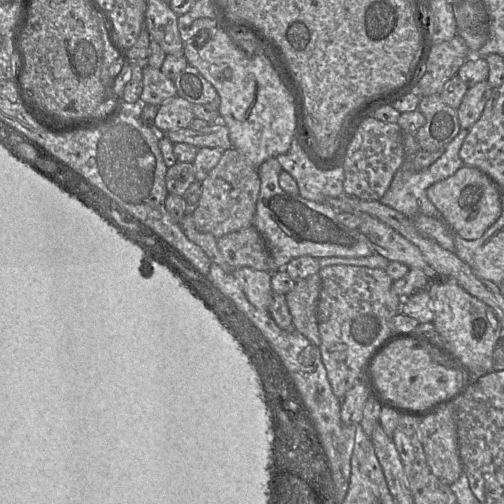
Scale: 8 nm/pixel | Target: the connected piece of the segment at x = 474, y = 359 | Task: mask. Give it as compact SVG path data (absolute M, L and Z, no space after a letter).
M440 278L442 282L428 284L425 288L429 293L434 312L433 324L442 340L440 345L464 365L469 384L495 371L492 369L492 356L502 337L502 326L491 307L470 295L454 279Z

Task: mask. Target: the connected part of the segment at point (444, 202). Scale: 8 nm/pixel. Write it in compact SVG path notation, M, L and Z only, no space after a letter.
M463 165L452 176L431 185L426 196L449 229L464 240L479 239L501 215L499 187L477 168Z

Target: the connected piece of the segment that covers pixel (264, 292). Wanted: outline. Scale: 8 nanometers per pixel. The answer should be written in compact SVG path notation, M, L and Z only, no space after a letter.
M250 267L233 268L232 275L238 280L249 302L260 310L268 310L272 299L272 273Z

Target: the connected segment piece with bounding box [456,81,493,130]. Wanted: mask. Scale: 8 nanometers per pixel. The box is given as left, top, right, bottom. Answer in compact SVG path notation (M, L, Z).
M482 81L468 88L459 108L456 110L461 129L470 129L481 117L484 107L492 95L488 81Z

